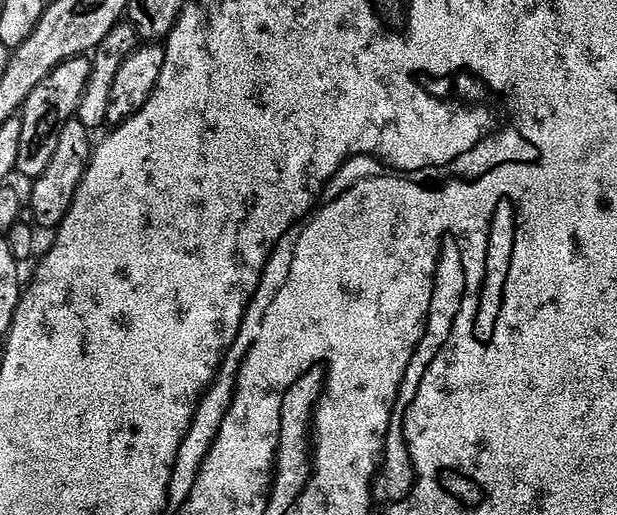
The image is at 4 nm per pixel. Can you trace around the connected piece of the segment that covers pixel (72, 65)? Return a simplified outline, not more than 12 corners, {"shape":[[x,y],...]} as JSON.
{"shape":[[66,60],[20,113],[17,175],[48,170],[75,119],[90,60]]}

